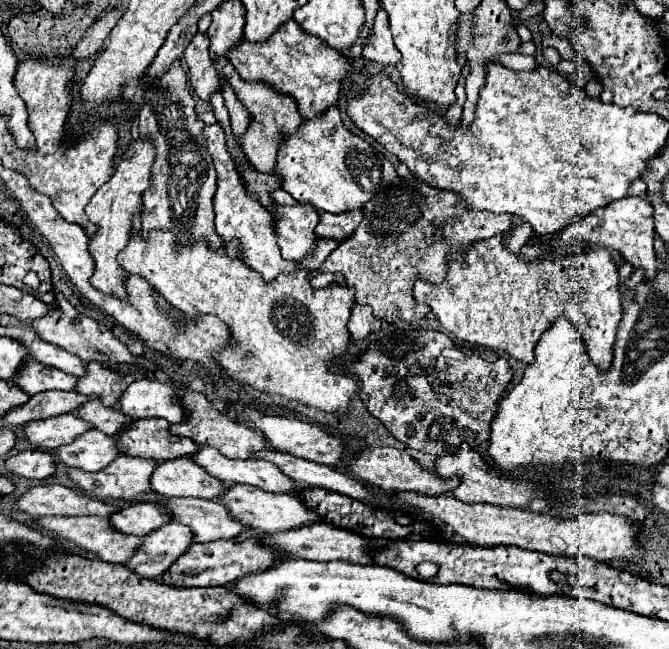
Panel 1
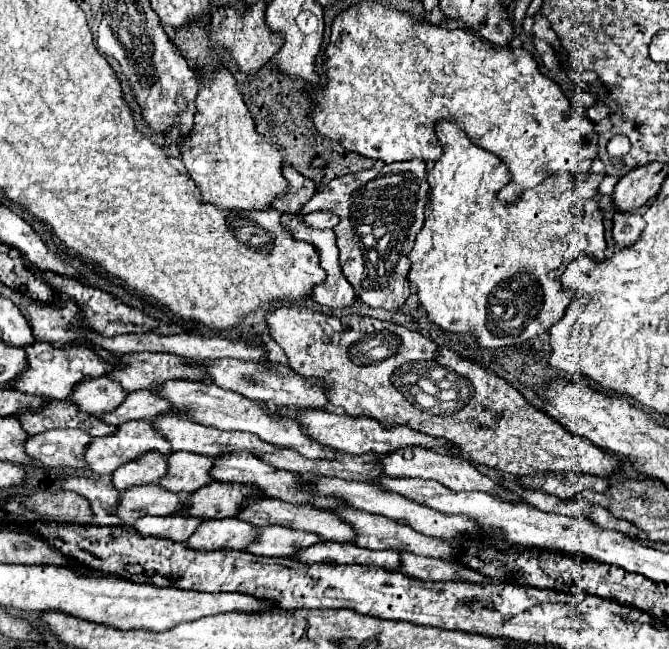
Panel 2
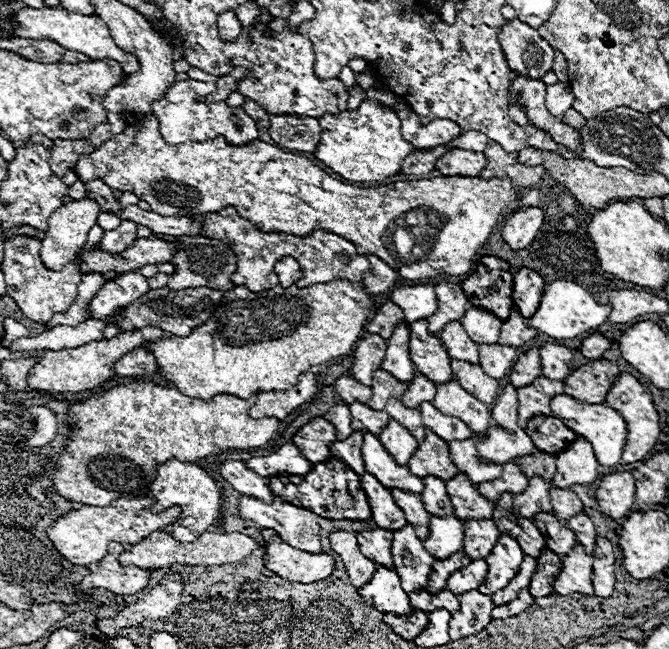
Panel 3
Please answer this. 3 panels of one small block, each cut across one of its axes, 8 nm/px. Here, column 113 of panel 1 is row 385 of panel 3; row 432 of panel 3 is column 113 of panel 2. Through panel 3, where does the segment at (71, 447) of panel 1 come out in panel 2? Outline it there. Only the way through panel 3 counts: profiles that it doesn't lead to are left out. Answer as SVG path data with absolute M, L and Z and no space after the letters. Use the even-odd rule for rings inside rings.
M144 454L138 462L130 462L120 466L112 474L112 484L116 490L126 490L130 486L142 484L158 484L168 472L166 458L158 458L158 454Z

